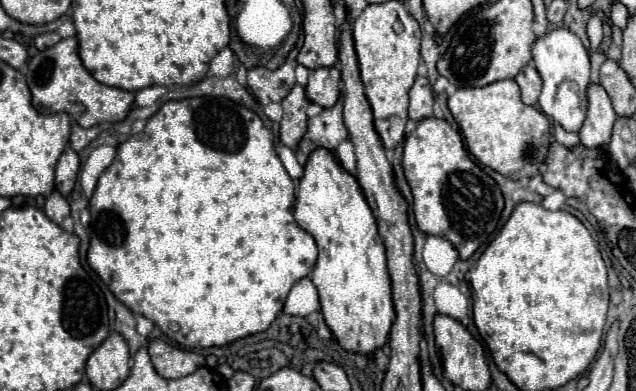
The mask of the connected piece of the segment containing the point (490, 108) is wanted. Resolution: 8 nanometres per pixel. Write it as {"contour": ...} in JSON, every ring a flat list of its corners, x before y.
{"contour":[[498,80,484,88,458,88,454,94,448,96,448,108,462,128,470,154,474,154,478,162,512,180,522,180,538,174,538,168,544,162,550,146,550,122,538,108,526,106,520,100,520,88,514,80]]}

